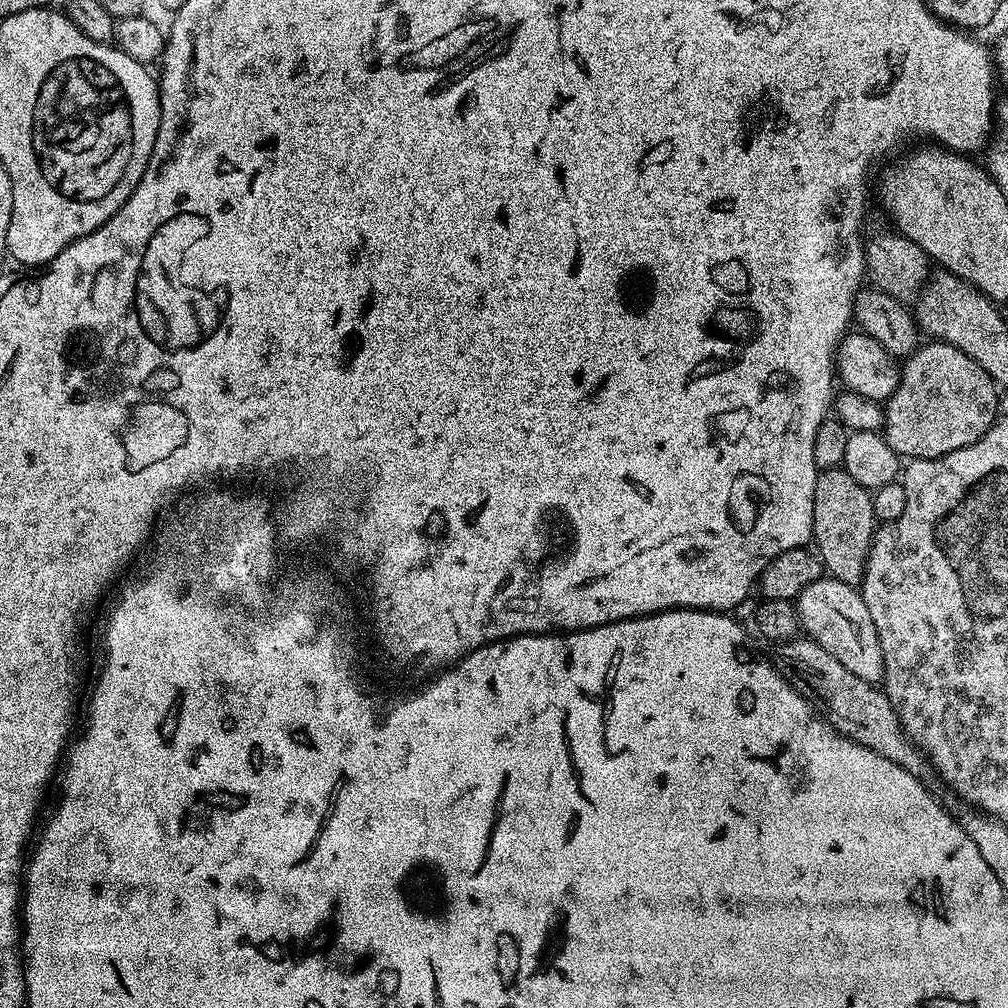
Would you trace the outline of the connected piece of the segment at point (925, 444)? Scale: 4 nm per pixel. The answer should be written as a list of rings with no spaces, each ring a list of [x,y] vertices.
[[[926,342],[920,344],[921,348],[915,352],[922,354],[922,368],[902,368],[898,387],[886,402],[884,437],[887,444],[895,453],[906,460],[934,459],[962,449],[963,446],[972,445],[990,428],[998,418],[1000,390],[984,368],[980,367],[980,374],[984,378],[940,378],[940,368],[936,354],[928,356]]]

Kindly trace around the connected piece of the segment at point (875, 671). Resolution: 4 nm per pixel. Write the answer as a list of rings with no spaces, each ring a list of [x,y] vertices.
[[[821,578],[810,582],[800,595],[794,600],[799,627],[807,639],[812,640],[815,644],[820,644],[822,650],[830,650],[850,674],[862,678],[866,682],[879,685],[884,679],[884,655],[882,646],[878,642],[878,630],[874,630],[874,621],[870,619],[870,610],[866,610],[866,602],[861,598],[859,591],[853,585],[833,580],[831,578]]]

